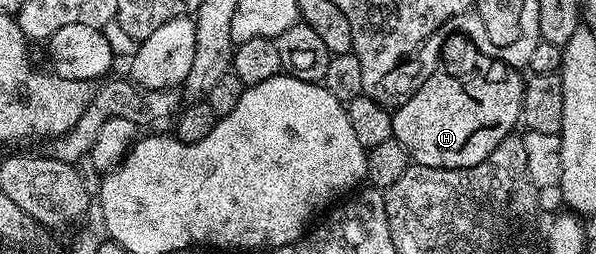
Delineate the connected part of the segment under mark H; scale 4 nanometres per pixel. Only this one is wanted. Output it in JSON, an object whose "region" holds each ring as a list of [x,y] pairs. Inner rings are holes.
{"region":[[[463,33],[452,34],[451,37],[444,40],[444,46],[440,49],[440,60],[437,61],[432,74],[424,80],[422,87],[418,87],[418,91],[414,91],[414,95],[410,95],[400,105],[395,106],[392,113],[392,140],[402,143],[402,147],[406,147],[409,158],[417,165],[442,167],[443,169],[465,169],[466,167],[474,167],[478,163],[482,163],[482,159],[486,159],[490,155],[490,151],[494,151],[494,147],[498,147],[498,143],[502,143],[502,139],[510,136],[515,130],[512,128],[521,124],[520,108],[524,98],[525,78],[523,76],[520,77],[520,73],[521,70],[517,66],[507,65],[504,61],[494,59],[489,53],[482,52]]]}

